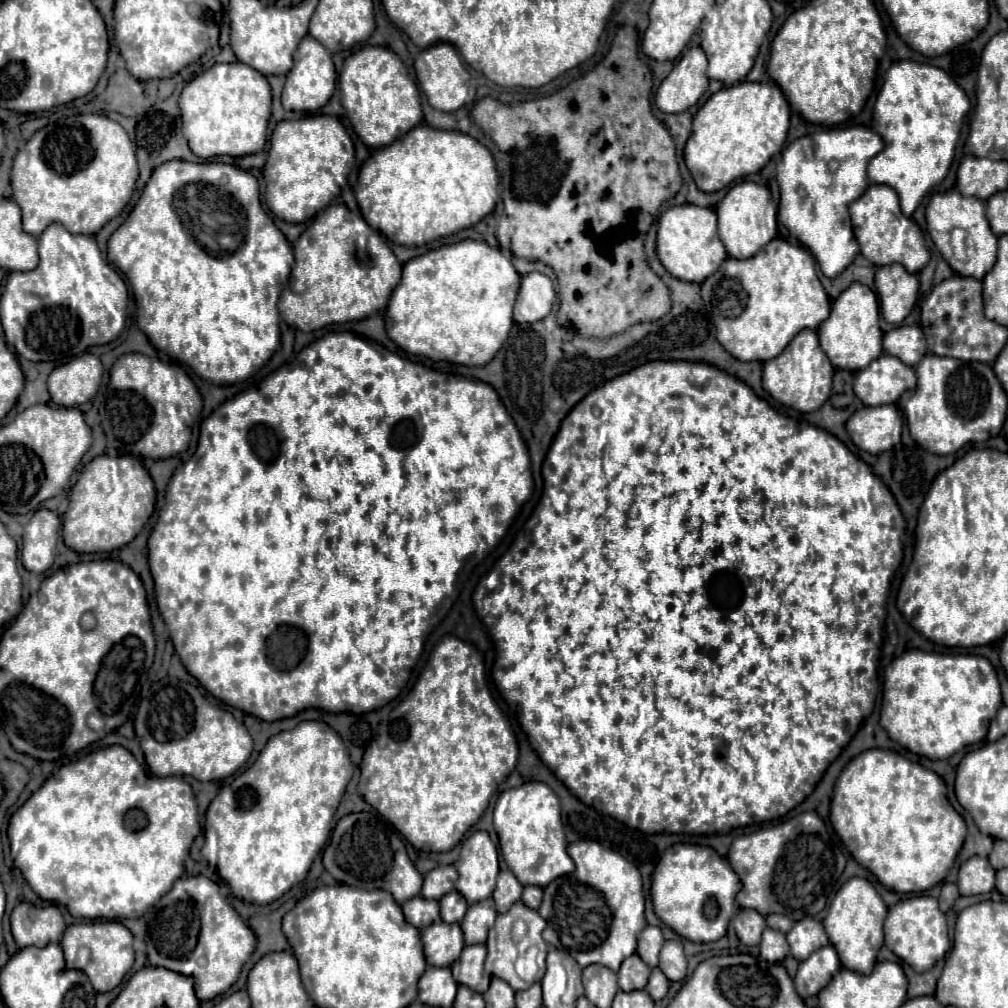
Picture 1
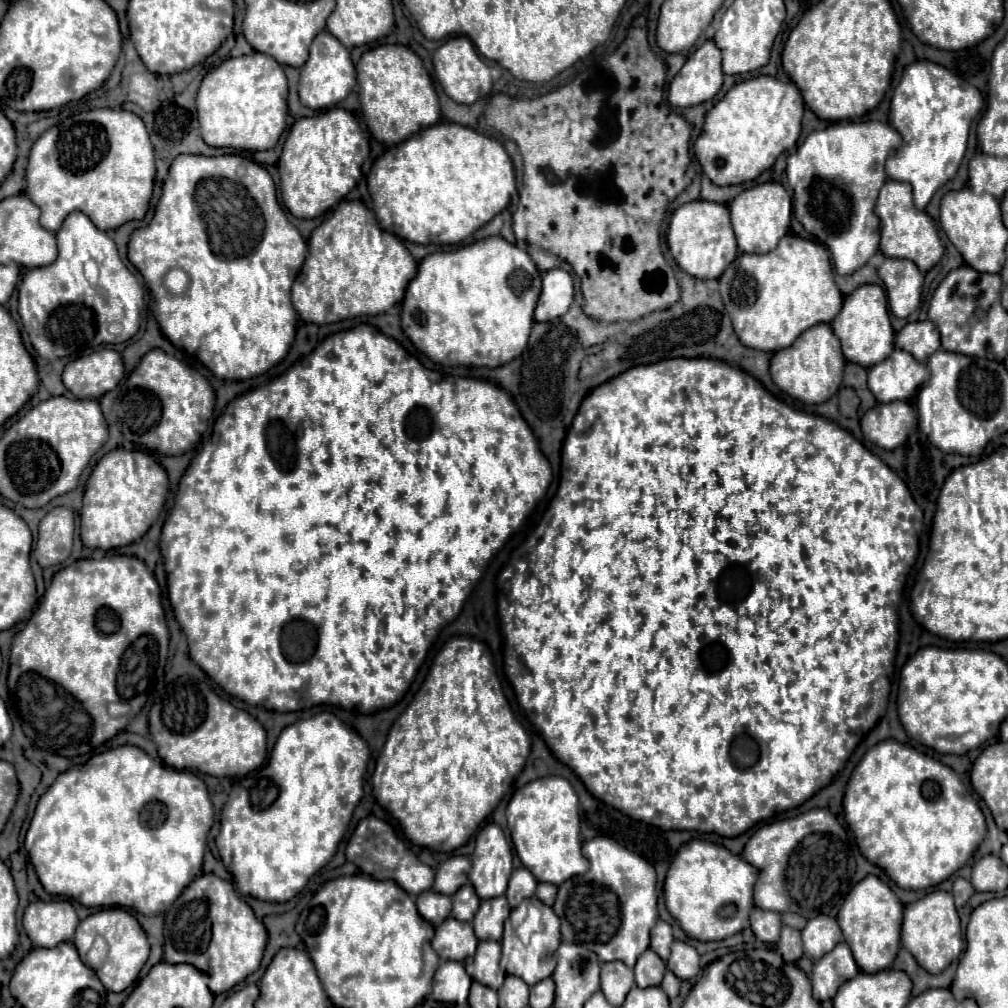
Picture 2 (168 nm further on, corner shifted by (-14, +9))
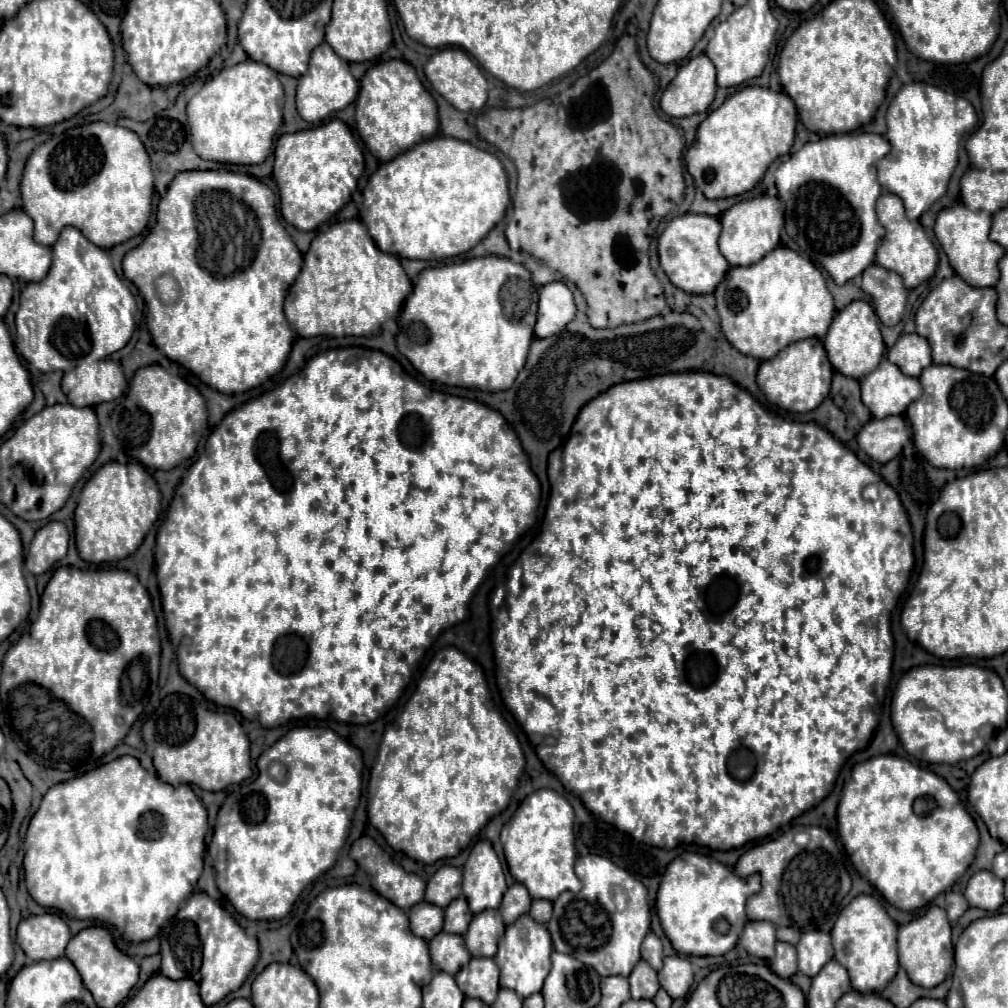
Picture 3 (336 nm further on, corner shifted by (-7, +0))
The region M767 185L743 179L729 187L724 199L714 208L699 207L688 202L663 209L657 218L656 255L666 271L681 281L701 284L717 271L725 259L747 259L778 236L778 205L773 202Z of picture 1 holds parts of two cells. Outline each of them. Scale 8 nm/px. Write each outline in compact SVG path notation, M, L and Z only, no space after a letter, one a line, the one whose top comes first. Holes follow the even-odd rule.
M743 179L729 187L724 199L714 207L718 217L718 237L721 239L727 256L747 259L757 254L761 248L778 236L778 205L773 202L767 185Z
M686 202L663 209L657 223L656 255L672 277L701 284L728 259L725 245L718 237L718 217L714 208Z

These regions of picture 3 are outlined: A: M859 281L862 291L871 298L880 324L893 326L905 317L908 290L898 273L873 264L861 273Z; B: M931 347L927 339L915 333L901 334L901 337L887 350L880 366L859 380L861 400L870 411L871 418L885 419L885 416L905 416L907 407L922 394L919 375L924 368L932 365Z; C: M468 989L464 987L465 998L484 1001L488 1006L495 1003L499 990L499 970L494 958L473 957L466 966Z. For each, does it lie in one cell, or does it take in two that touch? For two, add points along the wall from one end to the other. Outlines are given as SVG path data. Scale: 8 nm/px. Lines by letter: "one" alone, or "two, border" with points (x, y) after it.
A: one
B: two, border (886, 356), (905, 374), (918, 378)
C: one

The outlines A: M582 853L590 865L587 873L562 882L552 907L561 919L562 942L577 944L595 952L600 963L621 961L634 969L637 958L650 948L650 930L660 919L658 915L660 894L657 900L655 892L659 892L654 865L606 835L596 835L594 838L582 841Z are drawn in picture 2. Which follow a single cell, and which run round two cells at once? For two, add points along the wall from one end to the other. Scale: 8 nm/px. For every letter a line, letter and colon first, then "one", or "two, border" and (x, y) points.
A: one

